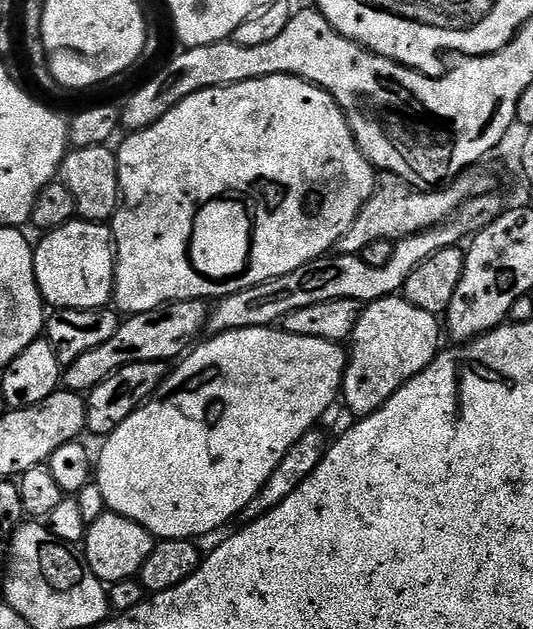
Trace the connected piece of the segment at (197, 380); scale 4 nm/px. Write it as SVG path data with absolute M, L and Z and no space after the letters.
M279 327L270 328L247 328L246 330L234 330L233 332L221 332L213 335L212 340L197 343L169 371L167 378L160 383L160 388L130 418L122 422L103 441L104 449L94 464L94 483L102 490L104 507L107 511L116 512L119 516L130 518L138 522L153 537L162 540L190 540L195 541L196 536L204 536L207 532L212 532L215 528L223 526L227 520L236 520L240 511L248 505L250 498L262 490L264 483L274 474L274 470L286 458L286 450L302 438L302 434L313 431L317 427L316 420L320 420L328 412L331 406L342 392L344 382L344 368L348 364L348 352L345 351L335 340L323 340L322 338L302 338L289 332L281 330Z

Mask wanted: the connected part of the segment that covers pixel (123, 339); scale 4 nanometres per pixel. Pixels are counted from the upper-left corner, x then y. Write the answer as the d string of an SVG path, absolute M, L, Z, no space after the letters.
M175 300L154 310L129 315L114 338L102 342L102 346L94 346L94 350L82 354L78 362L63 369L63 387L69 392L87 394L122 366L130 366L134 362L172 362L183 357L197 343L196 335L205 331L209 311L209 305L203 300Z

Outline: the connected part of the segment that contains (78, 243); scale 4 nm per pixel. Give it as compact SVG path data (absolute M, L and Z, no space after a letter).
M77 218L39 239L40 245L34 248L34 270L45 305L53 309L106 308L113 303L116 250L107 223Z

